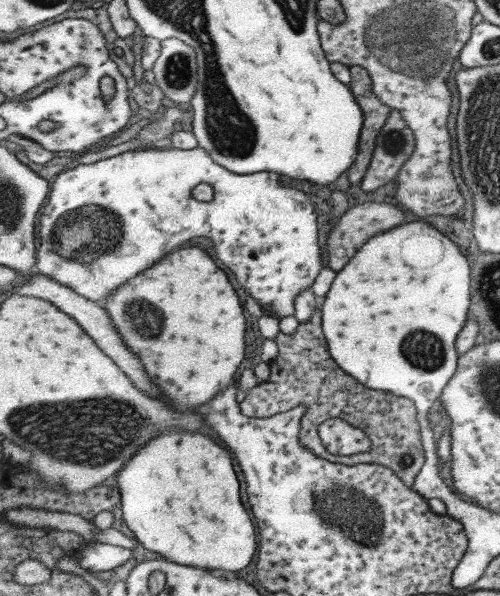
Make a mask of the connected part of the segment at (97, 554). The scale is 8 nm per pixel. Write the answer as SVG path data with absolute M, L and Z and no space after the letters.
M88 542L86 550L80 555L79 565L86 571L107 572L128 563L132 559L131 549L100 542Z

